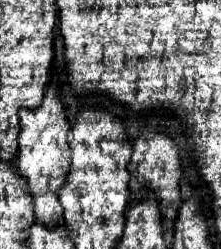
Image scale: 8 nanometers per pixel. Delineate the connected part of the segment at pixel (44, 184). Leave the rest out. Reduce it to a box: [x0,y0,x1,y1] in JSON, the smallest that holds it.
[17,86,69,226]

